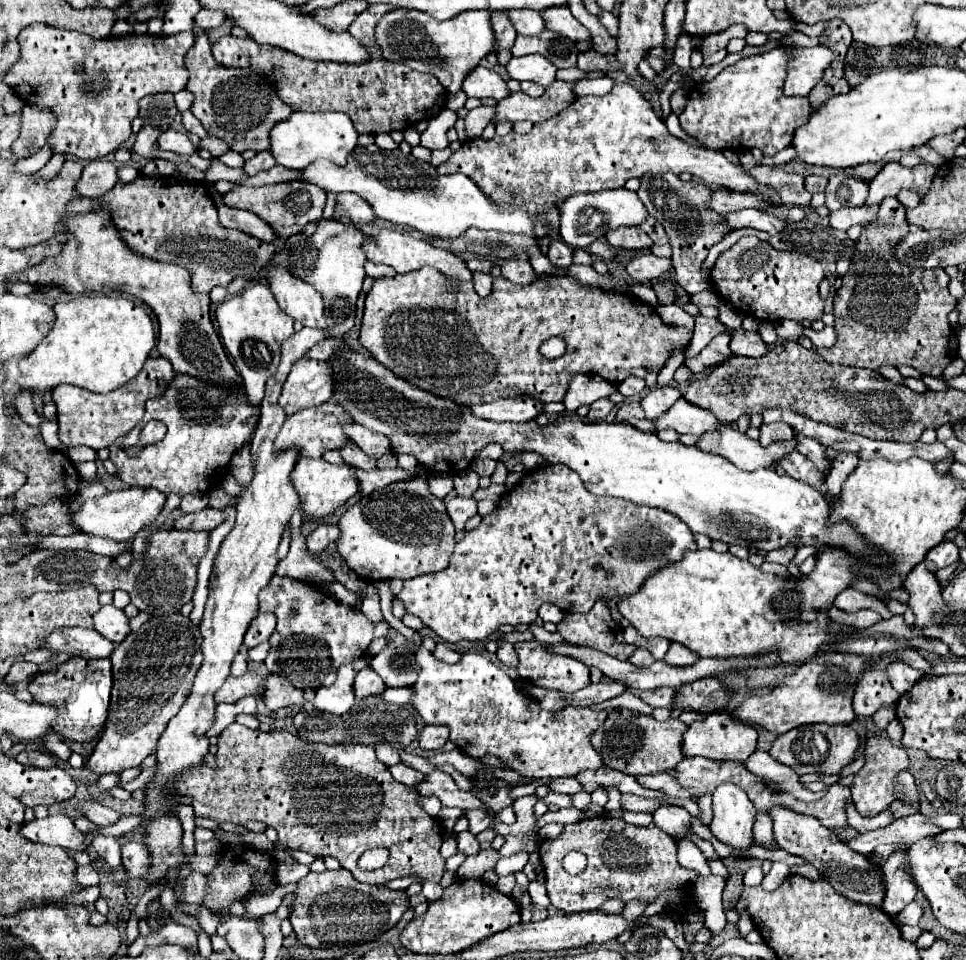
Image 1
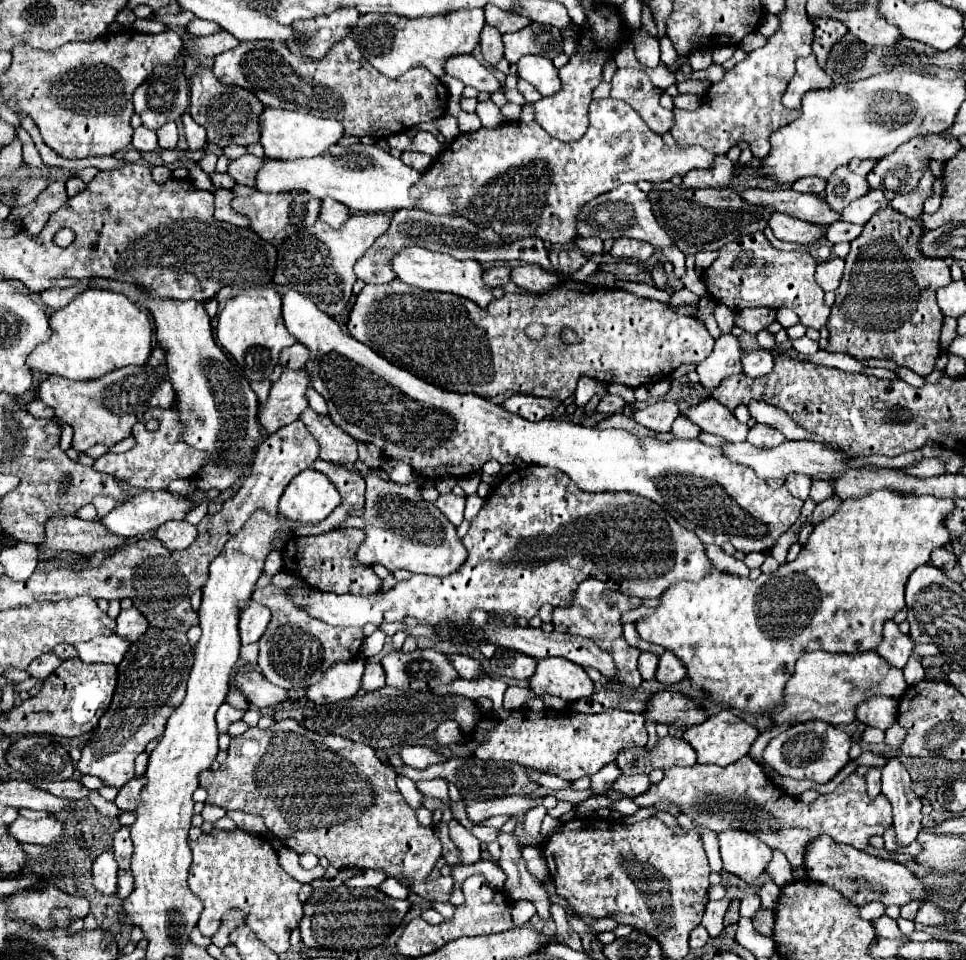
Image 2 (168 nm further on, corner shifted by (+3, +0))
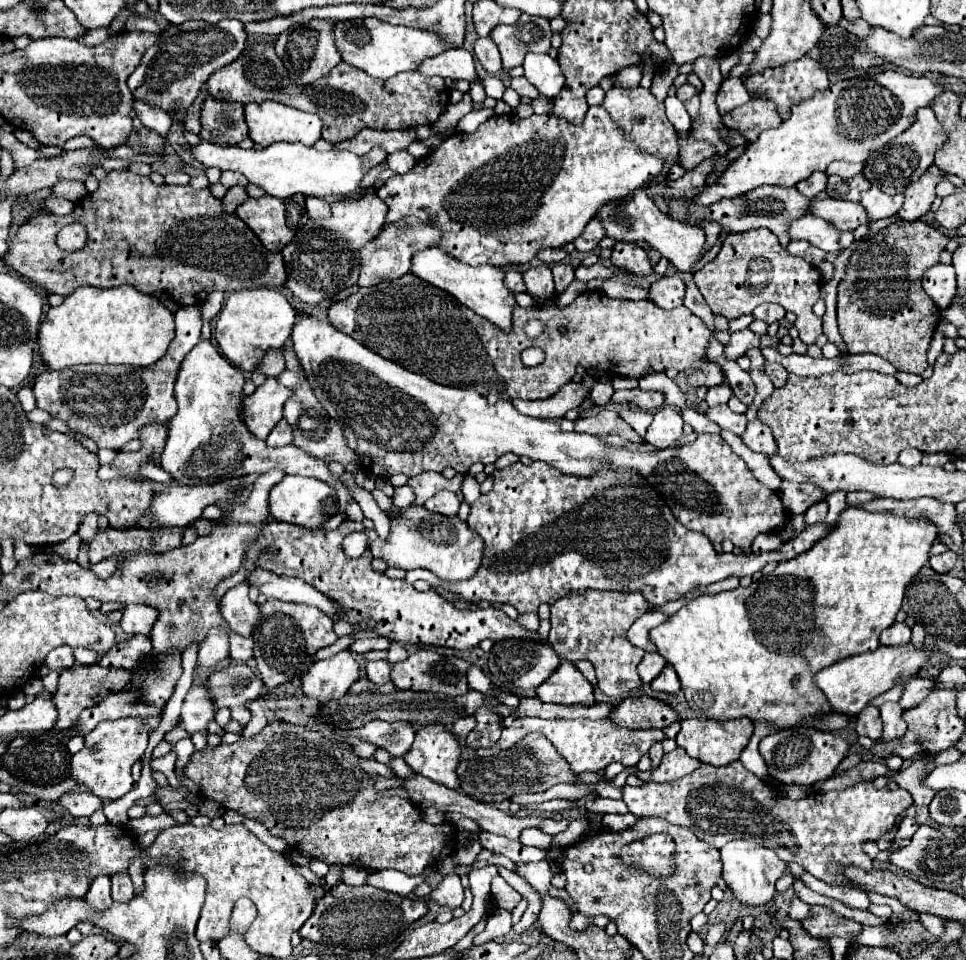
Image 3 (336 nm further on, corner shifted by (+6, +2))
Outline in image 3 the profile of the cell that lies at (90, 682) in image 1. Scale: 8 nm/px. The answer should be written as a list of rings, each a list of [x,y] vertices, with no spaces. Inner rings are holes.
[[[73,665],[73,669],[63,669],[59,675],[59,687],[51,697],[55,703],[55,709],[59,713],[53,729],[57,729],[57,731],[73,729],[77,725],[77,719],[83,709],[89,709],[89,707],[101,703],[105,697],[119,693],[127,685],[127,681],[129,681],[129,671],[125,671],[125,669],[105,669],[99,665]]]

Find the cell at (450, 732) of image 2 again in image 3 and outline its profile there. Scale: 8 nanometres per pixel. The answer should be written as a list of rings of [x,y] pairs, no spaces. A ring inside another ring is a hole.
[[[463,717],[463,719],[457,719],[457,721],[453,723],[451,733],[453,733],[455,737],[465,737],[473,727],[475,727],[475,719],[473,719],[473,717]]]

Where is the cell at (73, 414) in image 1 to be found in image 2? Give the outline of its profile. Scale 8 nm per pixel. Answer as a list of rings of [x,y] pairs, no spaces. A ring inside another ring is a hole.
[[[156,347],[152,351],[148,363],[144,363],[144,365],[128,365],[128,367],[116,369],[112,373],[106,373],[100,379],[70,381],[70,379],[52,375],[52,377],[48,377],[48,379],[44,379],[40,383],[38,397],[40,397],[40,401],[44,401],[48,407],[54,409],[54,415],[58,419],[62,419],[62,421],[66,421],[66,423],[72,425],[72,429],[74,429],[72,447],[76,451],[86,451],[88,447],[98,445],[98,443],[102,443],[106,447],[112,447],[118,441],[122,441],[122,439],[126,439],[126,437],[132,435],[134,423],[138,423],[148,409],[152,409],[152,407],[168,409],[168,407],[174,405],[174,389],[172,389],[172,383],[168,379],[168,373],[166,373],[166,351],[162,347]]]

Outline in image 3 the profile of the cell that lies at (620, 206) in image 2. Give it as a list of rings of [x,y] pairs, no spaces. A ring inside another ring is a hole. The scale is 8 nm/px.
[[[637,189],[635,195],[631,199],[613,199],[609,201],[599,213],[597,217],[603,223],[603,229],[607,233],[607,237],[615,239],[615,241],[625,241],[625,243],[639,243],[645,241],[649,243],[655,251],[659,251],[665,259],[669,259],[679,271],[691,271],[691,265],[703,255],[701,247],[705,243],[705,233],[699,227],[691,227],[691,225],[683,225],[675,219],[669,219],[665,213],[661,213],[657,209],[657,205],[649,199],[645,189]]]

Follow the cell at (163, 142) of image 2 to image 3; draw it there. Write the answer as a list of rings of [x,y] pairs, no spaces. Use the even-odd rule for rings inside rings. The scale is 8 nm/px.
[[[133,101],[133,109],[137,111],[137,117],[141,119],[141,123],[151,129],[151,131],[157,131],[161,137],[167,137],[169,129],[171,129],[171,115],[165,113],[163,109],[157,109],[157,107],[149,107],[141,101]]]

